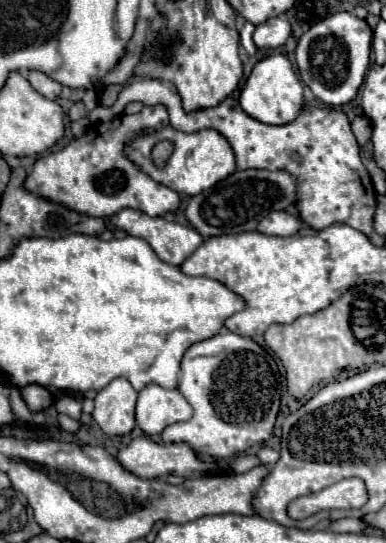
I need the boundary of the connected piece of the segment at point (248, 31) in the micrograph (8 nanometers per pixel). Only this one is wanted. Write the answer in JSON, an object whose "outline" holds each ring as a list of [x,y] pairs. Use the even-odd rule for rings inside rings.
{"outline":[[[245,23],[243,27],[241,27],[241,31],[239,31],[239,35],[241,35],[241,43],[243,43],[243,47],[245,47],[245,51],[249,53],[249,55],[253,55],[255,51],[257,51],[257,47],[255,47],[255,43],[253,43],[253,25],[251,23]]]}

